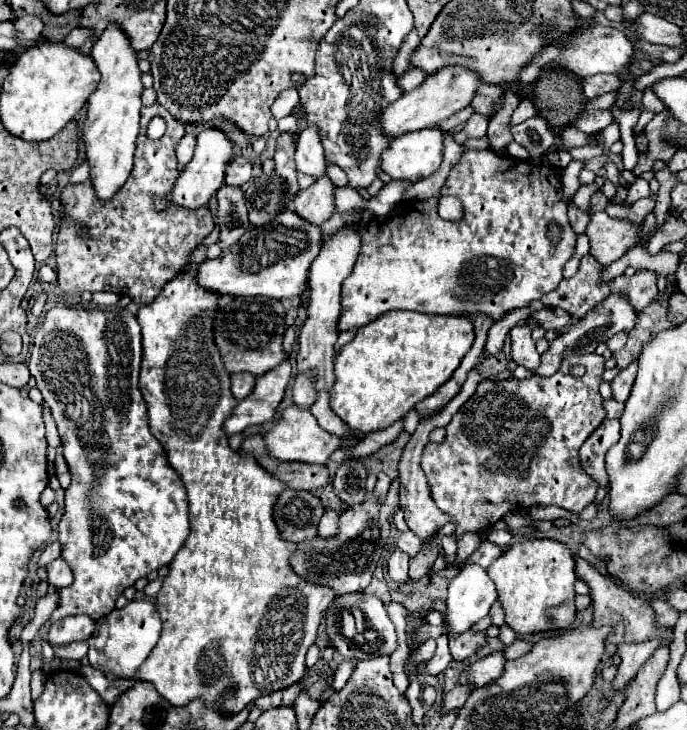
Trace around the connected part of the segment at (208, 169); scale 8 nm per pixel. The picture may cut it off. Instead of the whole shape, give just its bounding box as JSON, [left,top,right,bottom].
[156,126,234,210]

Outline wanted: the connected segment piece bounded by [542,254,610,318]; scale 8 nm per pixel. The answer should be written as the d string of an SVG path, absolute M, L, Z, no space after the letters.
M586 254L580 260L578 272L572 278L560 282L552 294L542 298L548 308L562 308L576 318L582 318L590 308L602 302L610 294L610 282L602 280L602 272L606 266L600 266L592 254Z

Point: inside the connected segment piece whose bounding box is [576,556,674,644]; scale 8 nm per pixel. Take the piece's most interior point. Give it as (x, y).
(633, 617)

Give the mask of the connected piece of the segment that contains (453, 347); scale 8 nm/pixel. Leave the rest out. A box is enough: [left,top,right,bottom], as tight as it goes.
[330,310,474,434]

